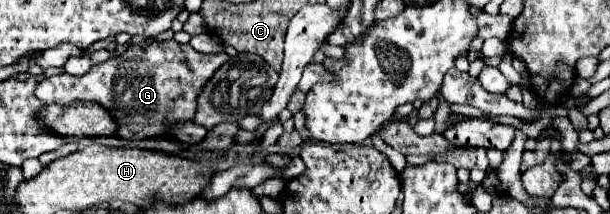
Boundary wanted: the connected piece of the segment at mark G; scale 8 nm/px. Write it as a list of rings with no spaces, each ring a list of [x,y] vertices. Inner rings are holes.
[[[174,39],[162,43],[152,41],[128,47],[122,55],[92,67],[82,77],[62,73],[44,79],[36,85],[36,97],[42,103],[58,103],[64,107],[74,101],[98,103],[116,121],[116,137],[120,139],[170,137],[172,125],[194,119],[198,95],[226,61],[230,61],[226,53],[198,53],[192,45],[180,45]]]

